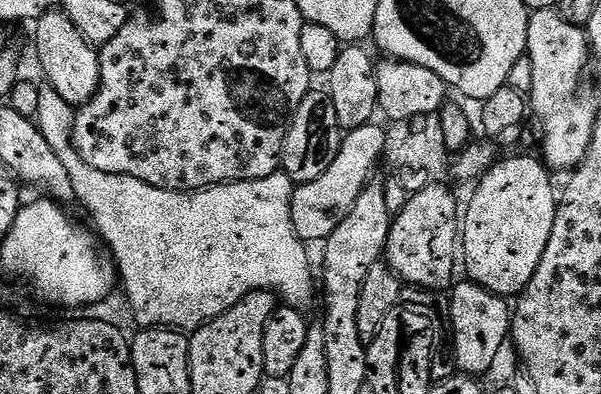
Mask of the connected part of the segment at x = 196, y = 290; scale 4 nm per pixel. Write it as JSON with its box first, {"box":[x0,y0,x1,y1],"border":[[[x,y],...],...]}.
{"box":[34,87,318,331],"border":[[[44,87],[44,90],[36,97],[36,113],[34,112],[34,120],[38,131],[42,135],[42,139],[46,139],[46,143],[50,143],[50,148],[54,151],[54,155],[58,155],[62,167],[66,167],[66,172],[70,175],[70,183],[74,183],[74,191],[76,192],[76,201],[84,204],[86,212],[92,216],[91,224],[94,226],[95,232],[99,238],[108,243],[110,255],[118,266],[118,277],[122,282],[122,289],[128,292],[128,301],[132,304],[132,313],[136,316],[137,326],[140,327],[167,327],[177,331],[195,331],[201,325],[208,321],[213,321],[215,317],[220,317],[226,311],[230,311],[239,301],[246,295],[251,293],[262,293],[271,291],[281,298],[284,297],[289,306],[293,309],[308,311],[312,304],[318,301],[318,281],[312,278],[312,265],[308,262],[309,246],[294,231],[294,219],[292,218],[292,190],[294,182],[289,179],[287,173],[277,171],[272,173],[266,179],[258,179],[257,181],[229,181],[226,185],[214,185],[210,189],[197,191],[195,193],[175,193],[169,189],[159,189],[150,183],[142,183],[142,179],[134,179],[130,175],[114,175],[106,171],[98,171],[94,167],[90,167],[86,163],[86,159],[82,159],[82,155],[78,155],[78,151],[72,142],[72,128],[74,127],[74,119],[76,118],[76,109],[66,103],[66,99],[62,99],[62,95],[51,87]]]}

